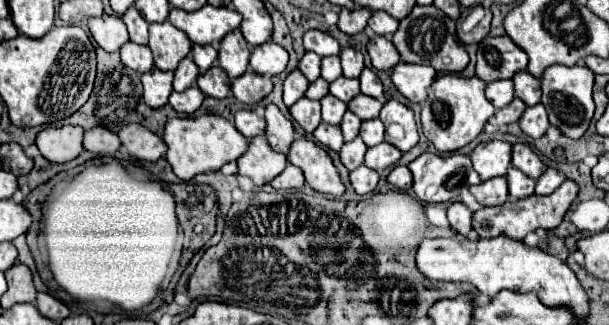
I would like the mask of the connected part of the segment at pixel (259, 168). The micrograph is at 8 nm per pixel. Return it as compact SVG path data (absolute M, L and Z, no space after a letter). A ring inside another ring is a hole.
M254 137L248 141L246 153L238 159L238 175L250 177L254 185L270 183L286 167L286 155L274 153L266 145L264 137Z

